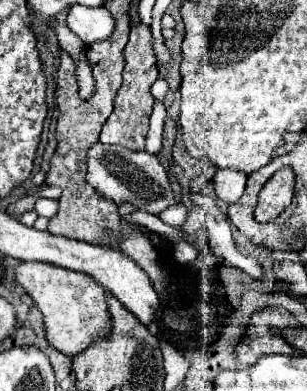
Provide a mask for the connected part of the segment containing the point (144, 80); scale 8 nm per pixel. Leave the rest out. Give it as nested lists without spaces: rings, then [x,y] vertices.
[[[145,24],[133,26],[129,34],[129,42],[123,50],[125,68],[123,68],[123,84],[115,94],[113,112],[103,124],[101,130],[101,142],[103,144],[121,144],[131,150],[143,150],[145,148],[145,136],[149,128],[149,116],[153,112],[153,98],[149,94],[151,84],[159,78],[155,54],[151,48],[151,30]]]

